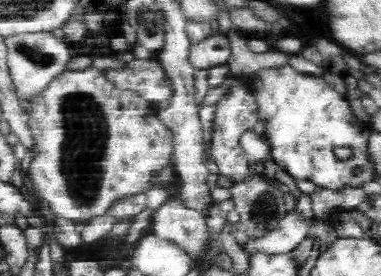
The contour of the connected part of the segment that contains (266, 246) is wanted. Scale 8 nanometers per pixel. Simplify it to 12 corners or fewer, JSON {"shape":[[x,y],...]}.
{"shape":[[288,212],[266,233],[248,236],[249,259],[290,254],[308,238],[308,221]]}

